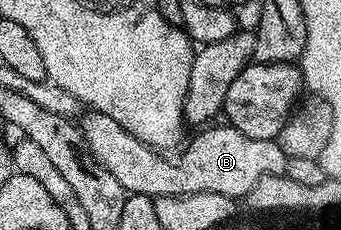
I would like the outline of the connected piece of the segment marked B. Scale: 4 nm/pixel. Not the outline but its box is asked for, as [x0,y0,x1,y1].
[81,111,287,199]

